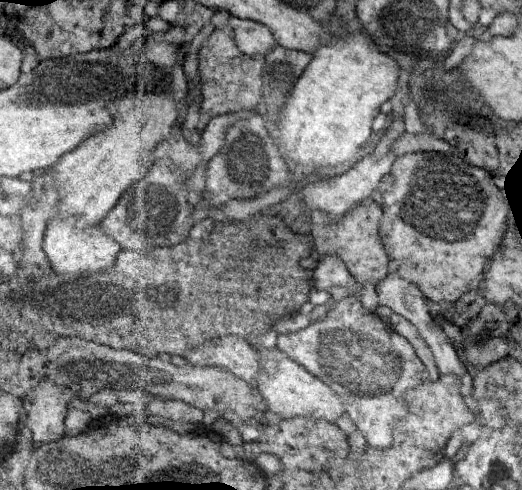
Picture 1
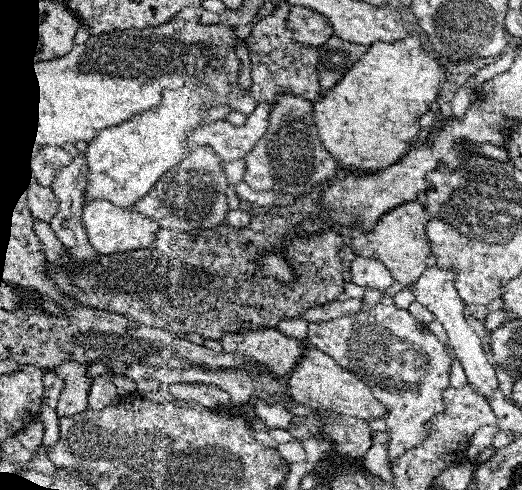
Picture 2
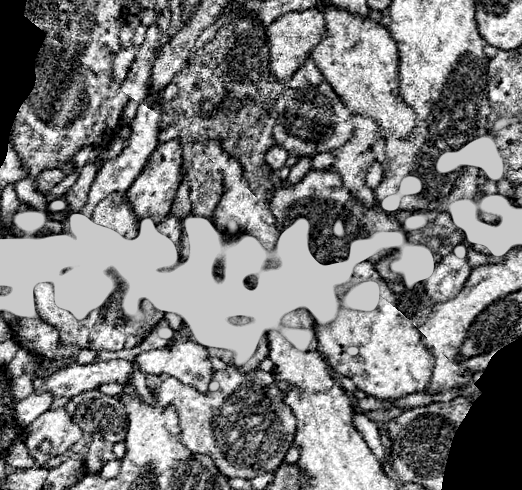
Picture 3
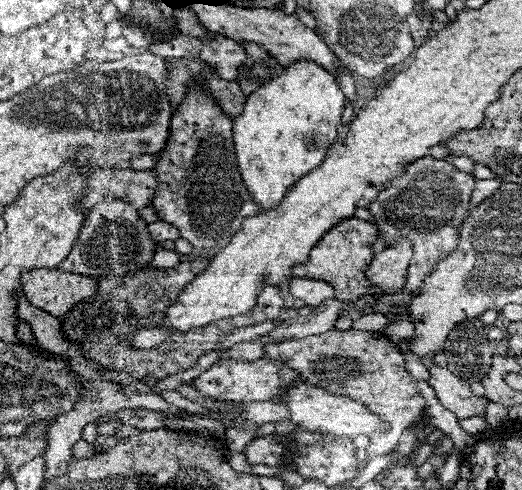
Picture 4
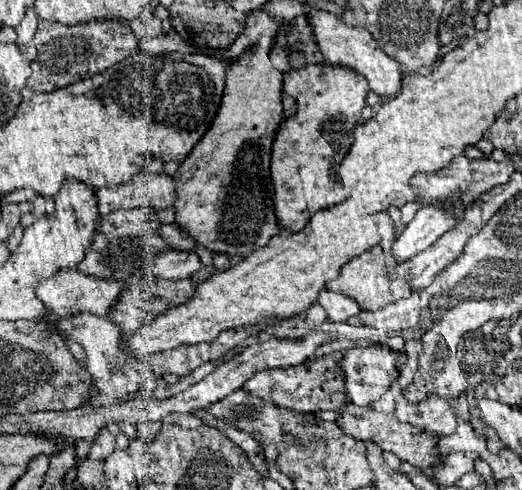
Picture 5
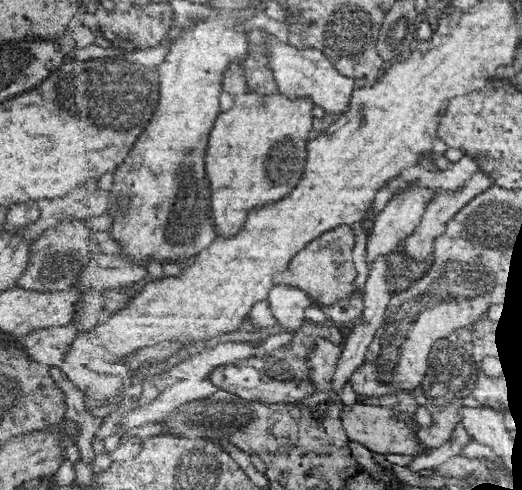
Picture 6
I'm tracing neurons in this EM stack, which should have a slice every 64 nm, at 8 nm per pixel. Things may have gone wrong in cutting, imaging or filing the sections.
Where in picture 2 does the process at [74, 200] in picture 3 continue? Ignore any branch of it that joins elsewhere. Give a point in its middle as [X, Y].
[275, 417]

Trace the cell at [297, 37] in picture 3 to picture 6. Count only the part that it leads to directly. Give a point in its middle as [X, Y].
[18, 312]

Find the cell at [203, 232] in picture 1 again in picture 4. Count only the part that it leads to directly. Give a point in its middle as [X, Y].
[162, 259]

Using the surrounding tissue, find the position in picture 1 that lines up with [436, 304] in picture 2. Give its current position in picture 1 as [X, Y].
[403, 306]

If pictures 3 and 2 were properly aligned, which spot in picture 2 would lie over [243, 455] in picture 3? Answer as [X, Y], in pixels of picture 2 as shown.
[519, 206]

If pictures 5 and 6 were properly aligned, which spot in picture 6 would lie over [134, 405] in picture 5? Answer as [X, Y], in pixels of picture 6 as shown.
[115, 417]

